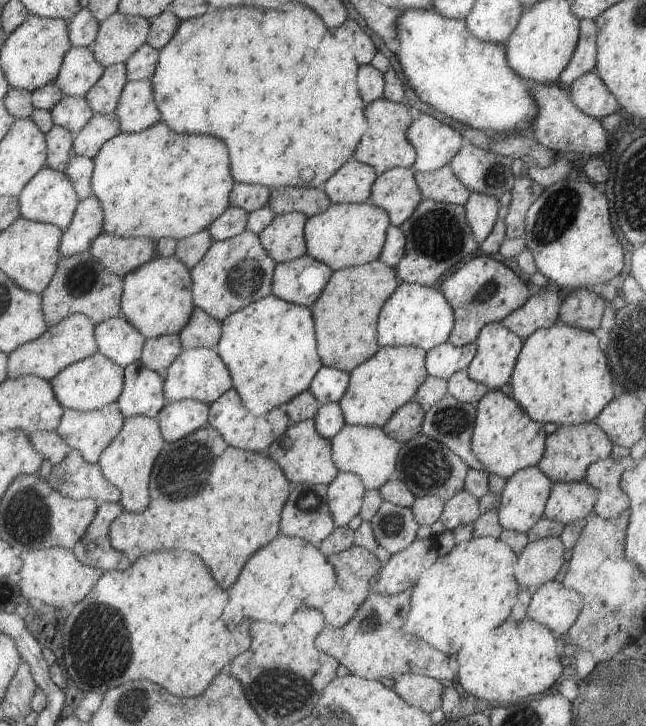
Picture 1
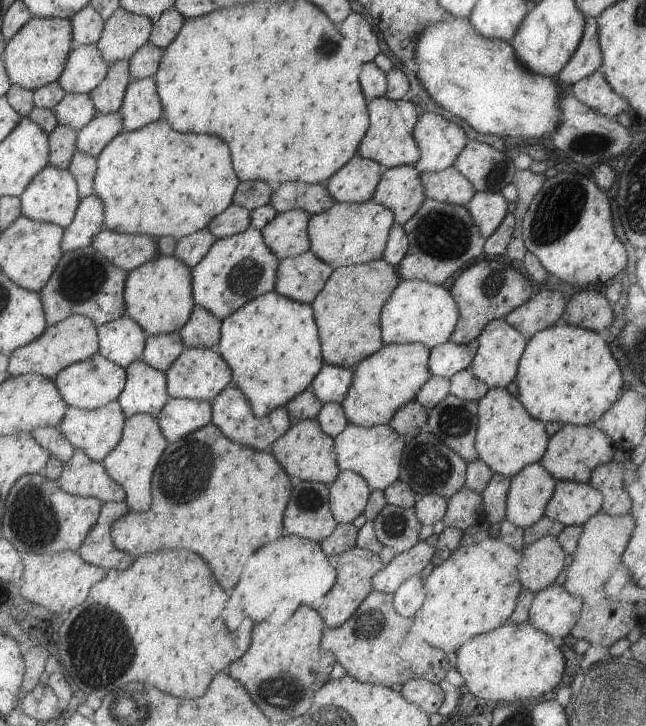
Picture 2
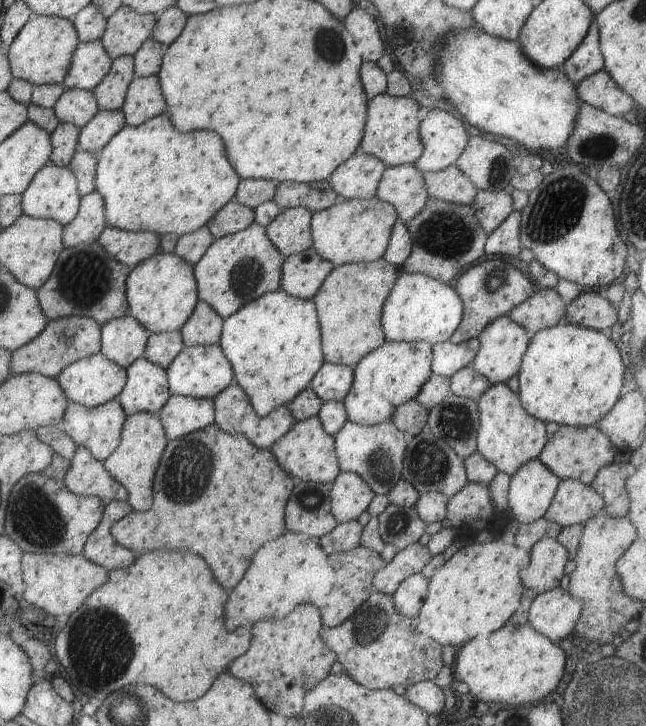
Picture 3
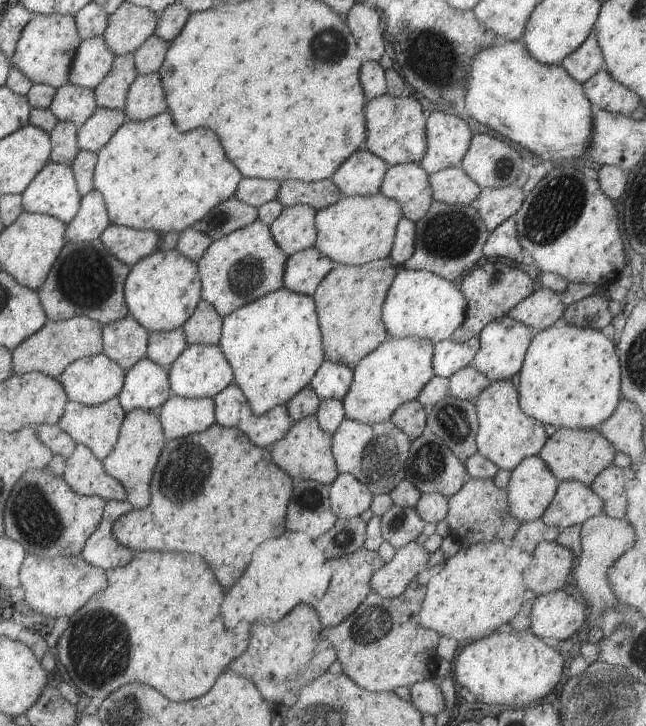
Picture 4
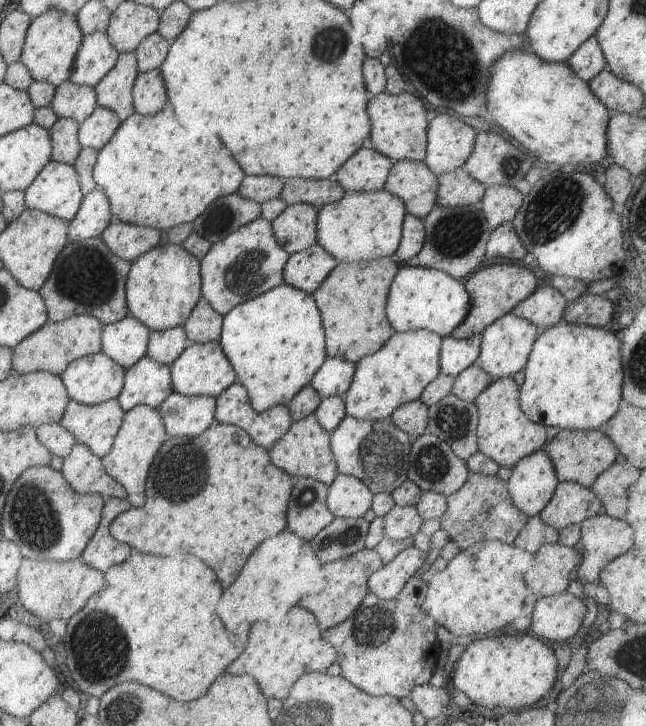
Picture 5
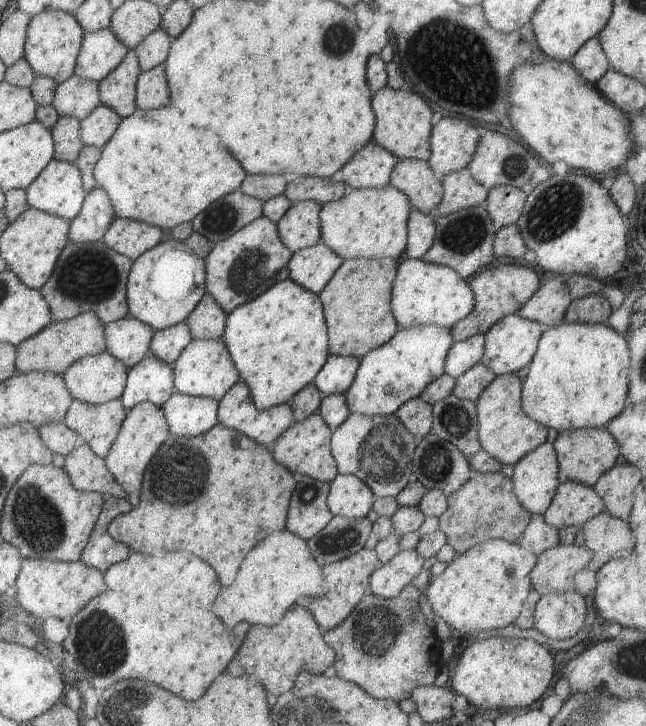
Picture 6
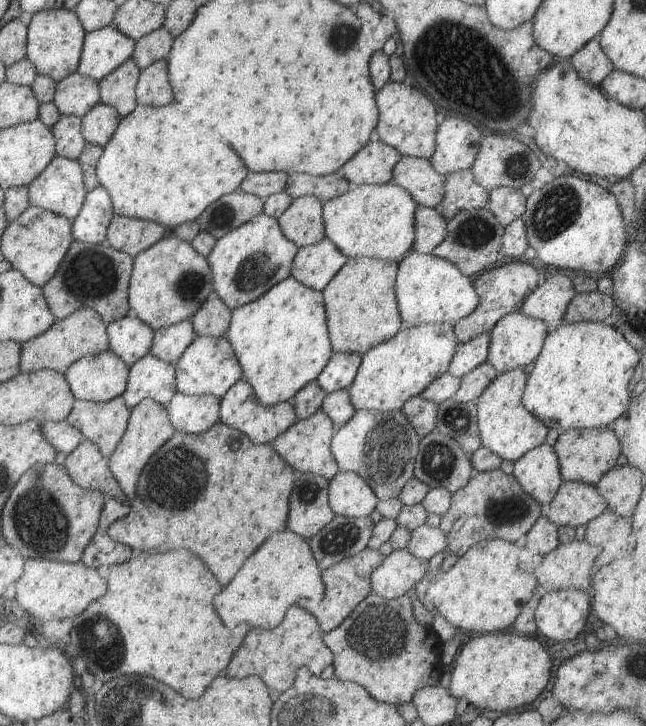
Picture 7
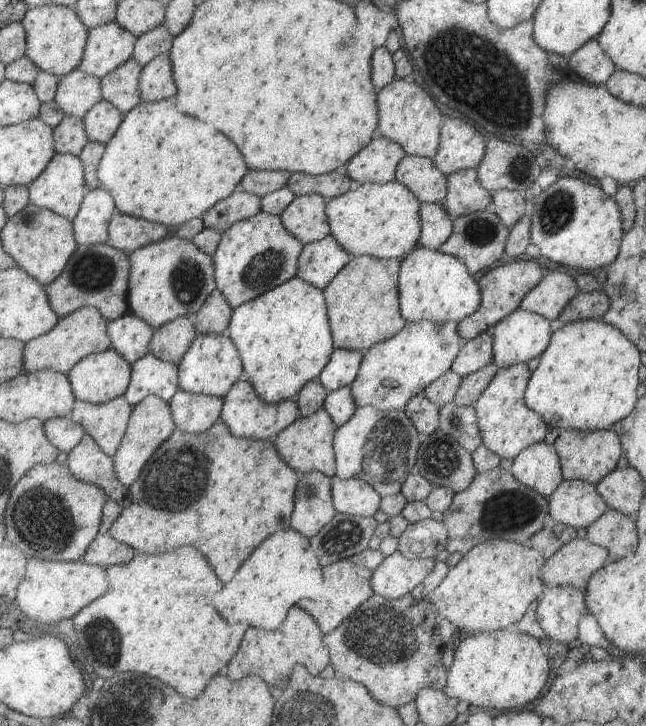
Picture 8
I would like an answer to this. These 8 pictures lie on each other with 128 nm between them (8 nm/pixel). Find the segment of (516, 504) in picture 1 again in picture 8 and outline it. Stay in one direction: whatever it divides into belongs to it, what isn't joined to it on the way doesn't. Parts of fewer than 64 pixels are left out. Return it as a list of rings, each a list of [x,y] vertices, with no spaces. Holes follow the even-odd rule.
[[[543,441],[520,450],[512,460],[509,471],[522,485],[546,499],[564,479],[553,445]]]

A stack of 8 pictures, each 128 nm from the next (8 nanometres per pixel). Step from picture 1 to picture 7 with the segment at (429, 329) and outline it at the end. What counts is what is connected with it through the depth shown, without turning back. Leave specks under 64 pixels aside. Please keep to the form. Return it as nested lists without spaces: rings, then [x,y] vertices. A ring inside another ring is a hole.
[[[410,250],[397,263],[394,291],[401,320],[406,326],[430,322],[453,325],[477,306],[478,298],[471,280],[452,262]]]

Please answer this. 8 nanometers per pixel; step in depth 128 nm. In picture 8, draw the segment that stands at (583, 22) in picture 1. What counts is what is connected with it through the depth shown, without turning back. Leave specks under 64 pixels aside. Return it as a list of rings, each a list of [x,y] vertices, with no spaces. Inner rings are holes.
[[[595,38],[589,39],[574,50],[565,62],[574,77],[590,85],[603,85],[616,69]]]

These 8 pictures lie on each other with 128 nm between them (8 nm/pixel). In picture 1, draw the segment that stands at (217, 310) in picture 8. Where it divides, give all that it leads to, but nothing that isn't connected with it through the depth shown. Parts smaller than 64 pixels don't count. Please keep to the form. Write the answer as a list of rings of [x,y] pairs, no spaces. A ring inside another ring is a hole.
[[[194,307],[186,326],[178,333],[182,350],[213,349],[220,338],[220,322]]]

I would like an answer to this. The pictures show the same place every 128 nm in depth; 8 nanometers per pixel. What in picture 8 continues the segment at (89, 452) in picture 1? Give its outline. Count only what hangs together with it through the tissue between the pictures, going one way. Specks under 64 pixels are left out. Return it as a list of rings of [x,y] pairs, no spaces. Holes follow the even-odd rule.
[[[124,395],[101,404],[76,400],[69,414],[103,451],[112,457],[125,432],[132,406]]]

